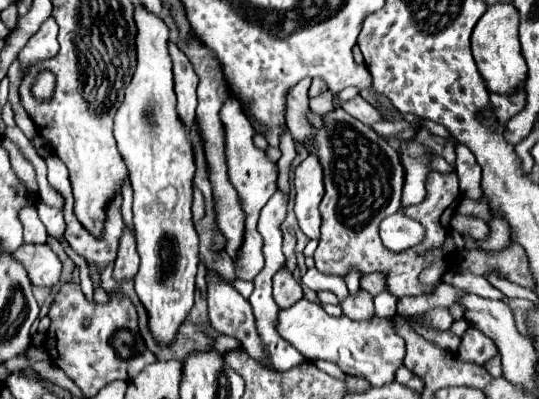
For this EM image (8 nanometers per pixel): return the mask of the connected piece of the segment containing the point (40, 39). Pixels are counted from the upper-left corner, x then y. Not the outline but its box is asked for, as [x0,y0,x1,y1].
[18,18,58,78]

